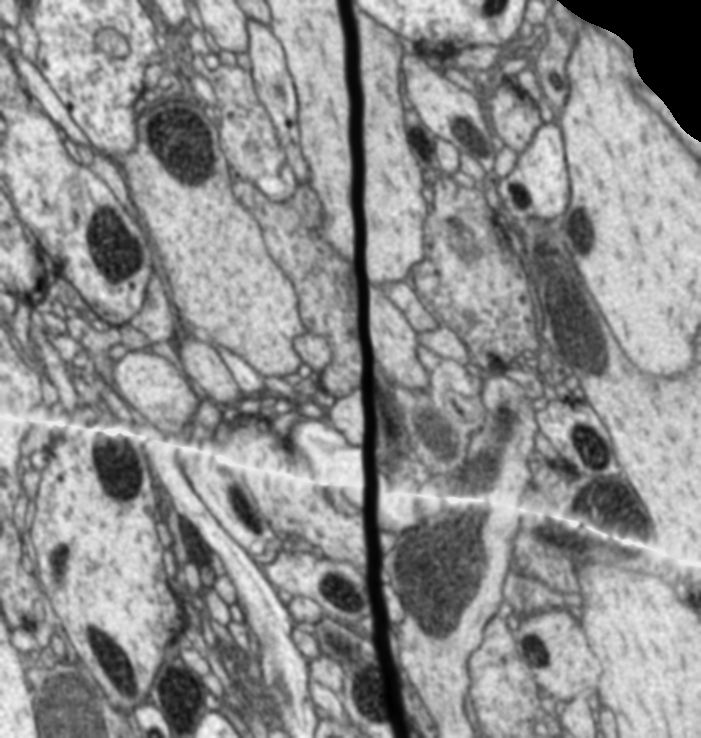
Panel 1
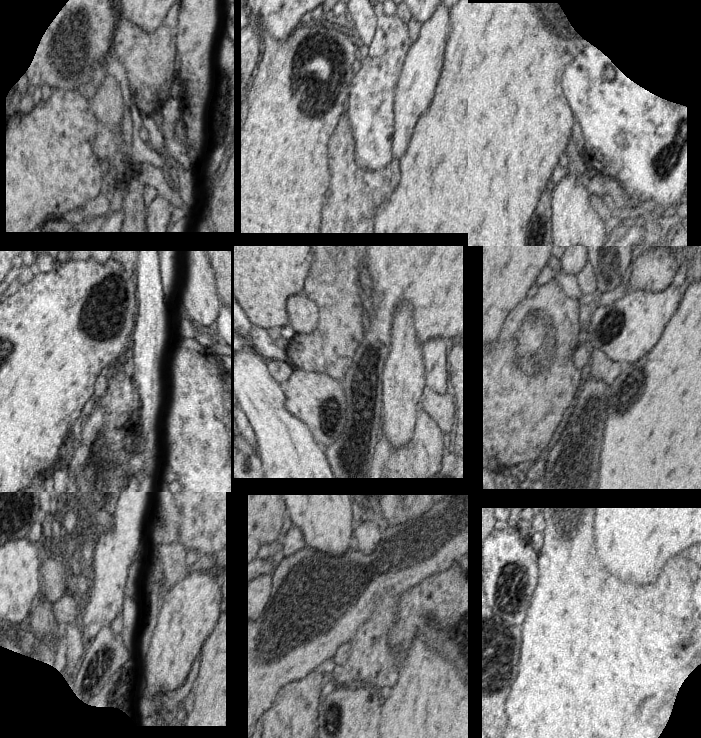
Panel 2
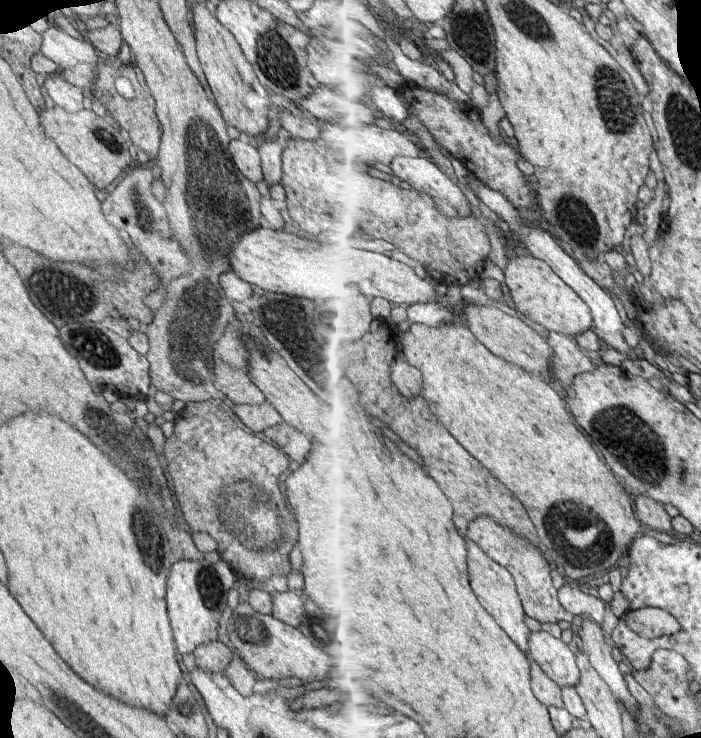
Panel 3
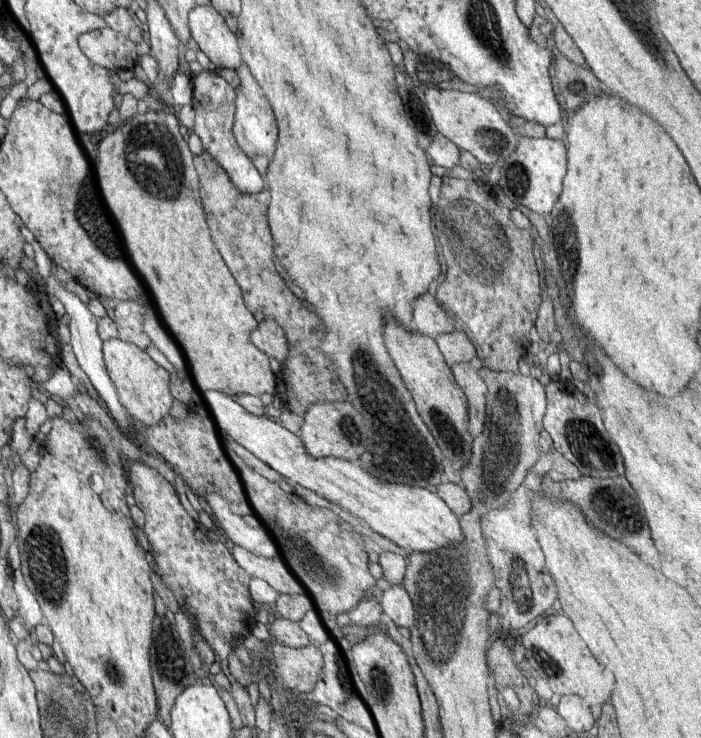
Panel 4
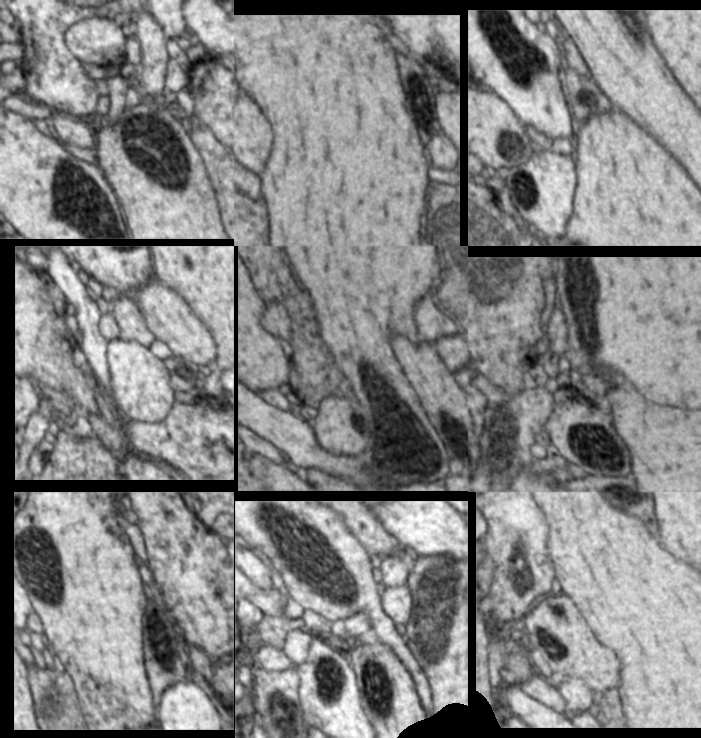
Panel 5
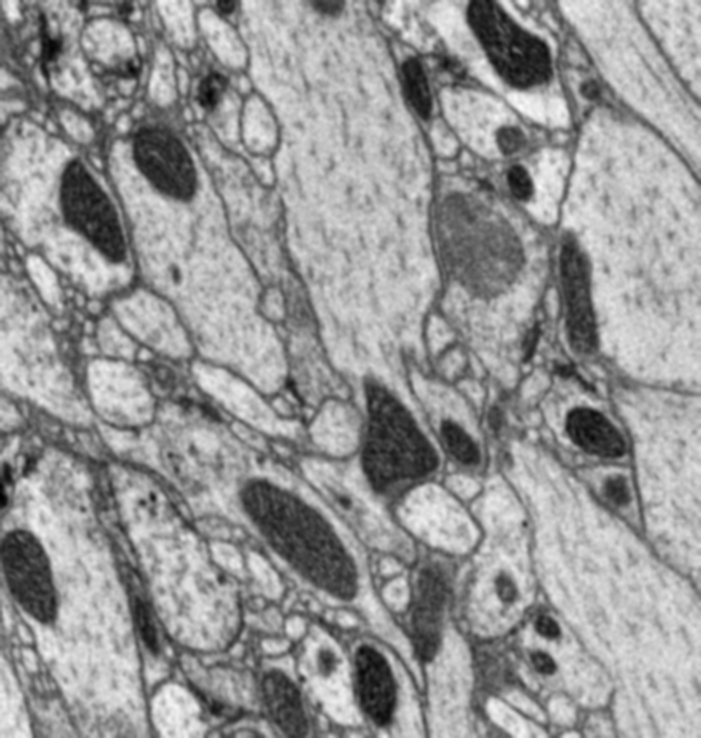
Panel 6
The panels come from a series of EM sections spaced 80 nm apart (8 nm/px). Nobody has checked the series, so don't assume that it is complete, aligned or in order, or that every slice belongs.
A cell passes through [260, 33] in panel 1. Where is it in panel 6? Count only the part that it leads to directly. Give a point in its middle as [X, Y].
[260, 129]

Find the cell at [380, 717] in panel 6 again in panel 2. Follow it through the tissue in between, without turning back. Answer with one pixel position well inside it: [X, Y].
[190, 613]

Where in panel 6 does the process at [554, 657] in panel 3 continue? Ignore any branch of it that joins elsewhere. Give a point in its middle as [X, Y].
[222, 38]

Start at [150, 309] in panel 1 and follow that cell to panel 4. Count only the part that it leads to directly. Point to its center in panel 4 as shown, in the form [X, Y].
[129, 316]

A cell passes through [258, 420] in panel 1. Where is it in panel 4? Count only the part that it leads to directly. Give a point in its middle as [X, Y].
[322, 558]

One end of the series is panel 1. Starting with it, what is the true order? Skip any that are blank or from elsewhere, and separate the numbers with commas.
1, 2, 3, 4, 5, 6

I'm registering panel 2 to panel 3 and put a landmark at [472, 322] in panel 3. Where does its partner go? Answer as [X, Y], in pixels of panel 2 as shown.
[209, 302]

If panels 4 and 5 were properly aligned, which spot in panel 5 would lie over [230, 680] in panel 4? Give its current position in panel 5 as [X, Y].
[224, 687]

